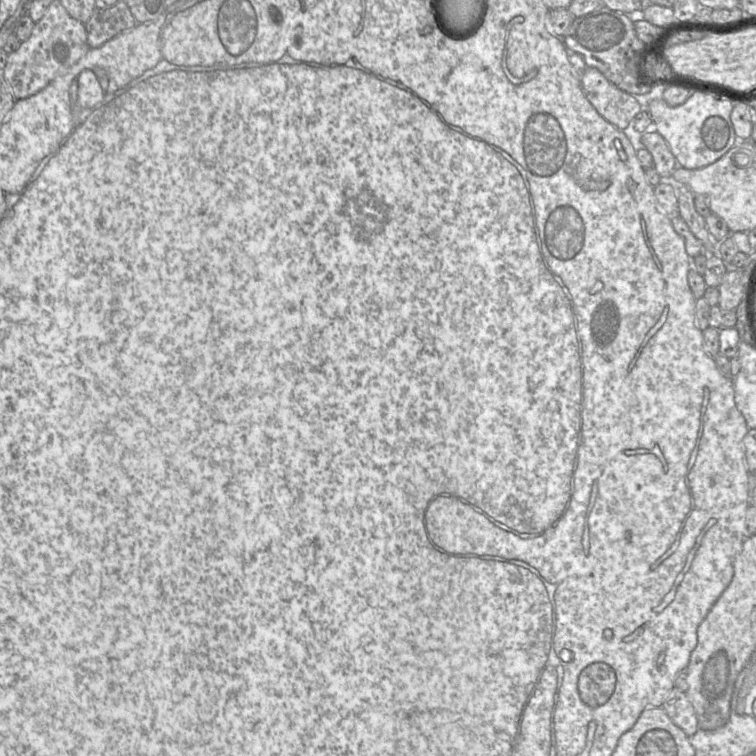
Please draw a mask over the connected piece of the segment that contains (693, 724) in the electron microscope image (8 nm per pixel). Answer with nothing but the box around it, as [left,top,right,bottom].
[662,687,698,737]

